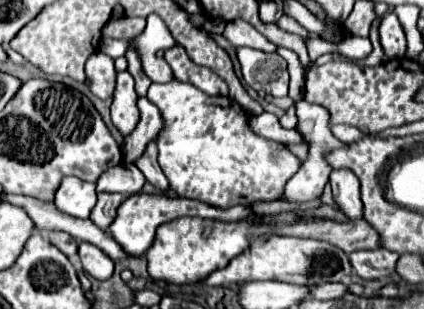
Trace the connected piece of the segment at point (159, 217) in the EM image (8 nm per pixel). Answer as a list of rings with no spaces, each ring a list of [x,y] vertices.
[[[132,194],[128,196],[120,206],[118,206],[118,214],[114,218],[114,222],[110,224],[110,234],[116,238],[116,242],[132,256],[142,256],[146,254],[146,250],[152,246],[154,236],[156,236],[156,228],[164,222],[170,222],[178,216],[200,216],[200,218],[214,218],[214,220],[226,220],[226,222],[234,222],[240,218],[246,218],[250,214],[248,206],[234,206],[228,210],[220,210],[220,208],[212,208],[204,202],[198,200],[188,200],[188,198],[180,198],[180,196],[166,196],[166,194]]]

